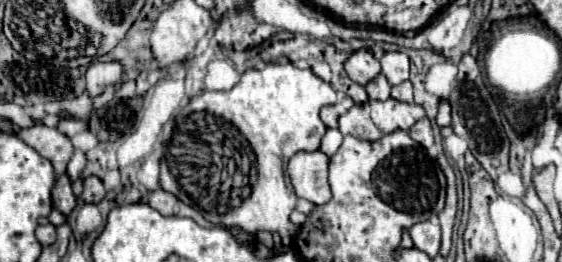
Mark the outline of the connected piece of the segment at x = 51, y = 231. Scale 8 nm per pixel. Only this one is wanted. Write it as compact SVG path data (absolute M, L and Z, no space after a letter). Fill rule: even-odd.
M52 224L38 226L38 228L36 228L36 238L38 238L38 242L40 242L42 246L50 246L50 244L54 244L54 240L56 240L56 228L54 228Z

